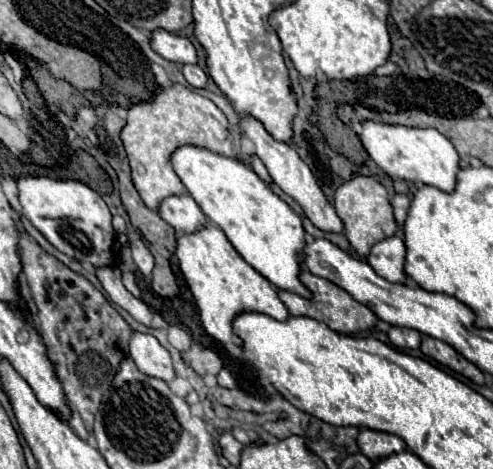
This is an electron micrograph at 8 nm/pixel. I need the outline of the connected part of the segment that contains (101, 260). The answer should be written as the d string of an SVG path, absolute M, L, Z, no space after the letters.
M20 176L16 178L16 186L22 214L56 250L92 266L116 264L116 254L112 252L112 216L98 192L78 180L54 180L48 176Z

